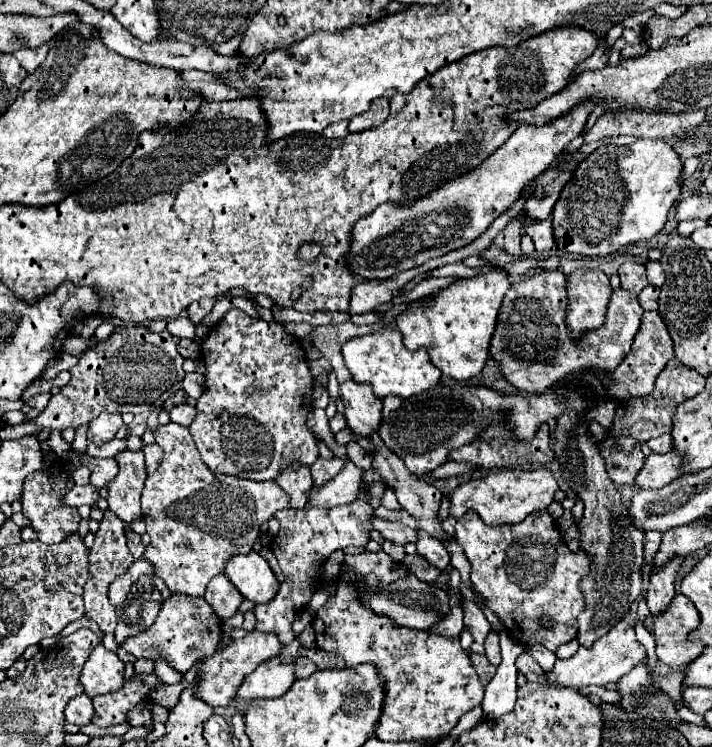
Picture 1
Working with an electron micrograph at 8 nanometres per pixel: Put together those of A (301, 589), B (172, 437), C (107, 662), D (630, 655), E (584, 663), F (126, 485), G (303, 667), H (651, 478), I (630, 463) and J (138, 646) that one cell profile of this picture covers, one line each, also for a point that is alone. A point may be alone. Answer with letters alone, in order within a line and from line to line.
A
B
C
D E
F
G
H
I
J

